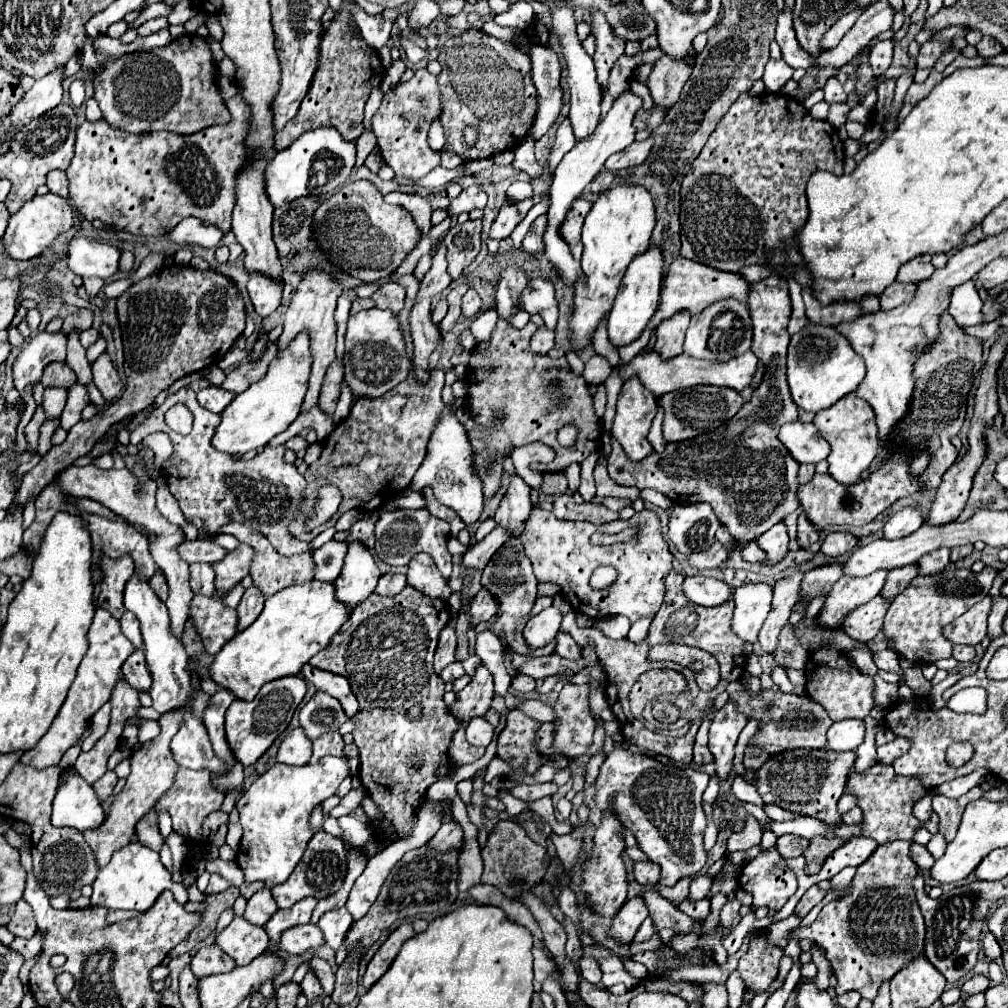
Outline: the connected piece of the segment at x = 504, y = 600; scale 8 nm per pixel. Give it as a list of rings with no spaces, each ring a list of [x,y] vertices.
[[[515,538],[515,540],[507,540],[499,550],[497,554],[491,558],[491,564],[487,564],[487,568],[483,570],[483,578],[481,578],[481,586],[485,590],[489,590],[495,600],[499,602],[499,610],[497,610],[497,622],[481,622],[477,628],[475,628],[475,634],[483,632],[483,630],[491,630],[495,636],[501,636],[507,646],[511,648],[511,652],[515,654],[525,654],[525,656],[549,656],[555,652],[555,644],[557,640],[551,640],[547,646],[543,648],[531,648],[525,638],[523,638],[523,628],[525,628],[525,622],[529,620],[529,614],[531,614],[531,608],[535,604],[535,598],[537,598],[537,578],[533,574],[533,568],[531,568],[531,562],[527,560],[527,556],[523,556],[523,546],[521,546],[521,540]]]

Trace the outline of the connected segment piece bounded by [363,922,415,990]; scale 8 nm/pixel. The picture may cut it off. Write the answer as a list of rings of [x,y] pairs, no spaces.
[[[405,922],[405,924],[401,924],[401,926],[385,940],[385,944],[377,950],[377,954],[375,954],[373,960],[369,962],[367,972],[365,972],[365,976],[363,976],[363,986],[365,986],[367,990],[389,970],[391,962],[395,960],[395,956],[397,956],[399,950],[401,950],[403,942],[409,940],[409,938],[413,938],[413,936],[415,936],[415,932],[413,932],[411,924]]]

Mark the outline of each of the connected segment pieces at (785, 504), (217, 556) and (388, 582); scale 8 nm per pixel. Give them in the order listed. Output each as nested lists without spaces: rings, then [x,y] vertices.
[[[771,266],[771,274],[765,280],[751,284],[747,308],[753,322],[751,350],[765,364],[765,378],[737,416],[713,432],[683,442],[671,442],[661,454],[653,452],[639,462],[631,462],[619,442],[611,438],[613,452],[607,464],[611,480],[621,486],[635,486],[639,490],[655,488],[675,504],[711,504],[721,524],[727,526],[735,540],[743,540],[743,544],[759,538],[799,508],[795,500],[799,464],[791,460],[791,454],[777,438],[779,428],[787,422],[795,422],[799,412],[791,400],[785,376],[789,346],[787,324],[792,305],[787,280],[779,268]]]
[[[185,540],[183,548],[179,548],[179,556],[183,556],[183,560],[187,560],[189,564],[191,562],[213,564],[223,560],[227,556],[227,550],[209,540],[193,540],[193,542]]]
[[[385,574],[379,578],[379,584],[375,588],[375,594],[379,596],[395,596],[407,586],[405,574]]]

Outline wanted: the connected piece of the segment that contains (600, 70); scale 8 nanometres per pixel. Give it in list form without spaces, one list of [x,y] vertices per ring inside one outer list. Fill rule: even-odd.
[[[591,12],[591,16],[593,16],[593,26],[591,26],[593,36],[597,38],[597,52],[593,56],[593,62],[595,62],[597,82],[601,86],[601,94],[605,94],[609,72],[611,72],[613,64],[617,62],[617,58],[623,54],[625,40],[615,38],[615,34],[611,32],[611,28],[601,12]]]

